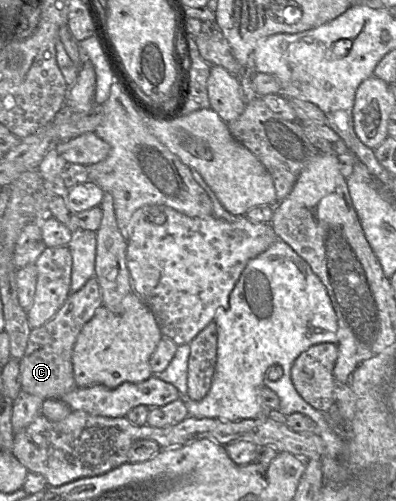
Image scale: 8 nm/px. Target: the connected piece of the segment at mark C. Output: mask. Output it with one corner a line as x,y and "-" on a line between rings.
93,276
79,291
68,296
53,318
41,327
31,329
25,353
20,359
22,391
48,399
60,398
76,387
72,364
73,347
81,329
101,305
101,290

